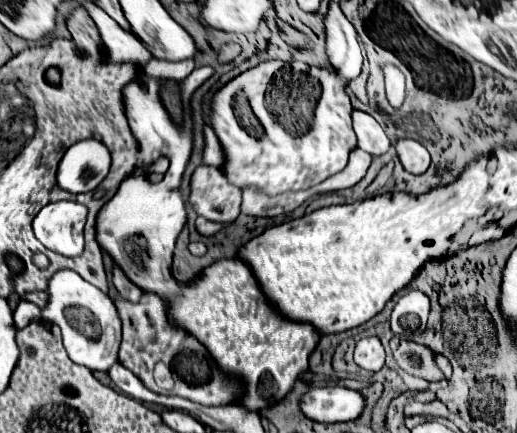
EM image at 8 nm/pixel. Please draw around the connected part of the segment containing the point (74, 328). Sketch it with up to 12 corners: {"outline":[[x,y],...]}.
{"outline":[[72,270],[48,286],[68,356],[92,372],[118,362],[122,322],[108,294]]}

